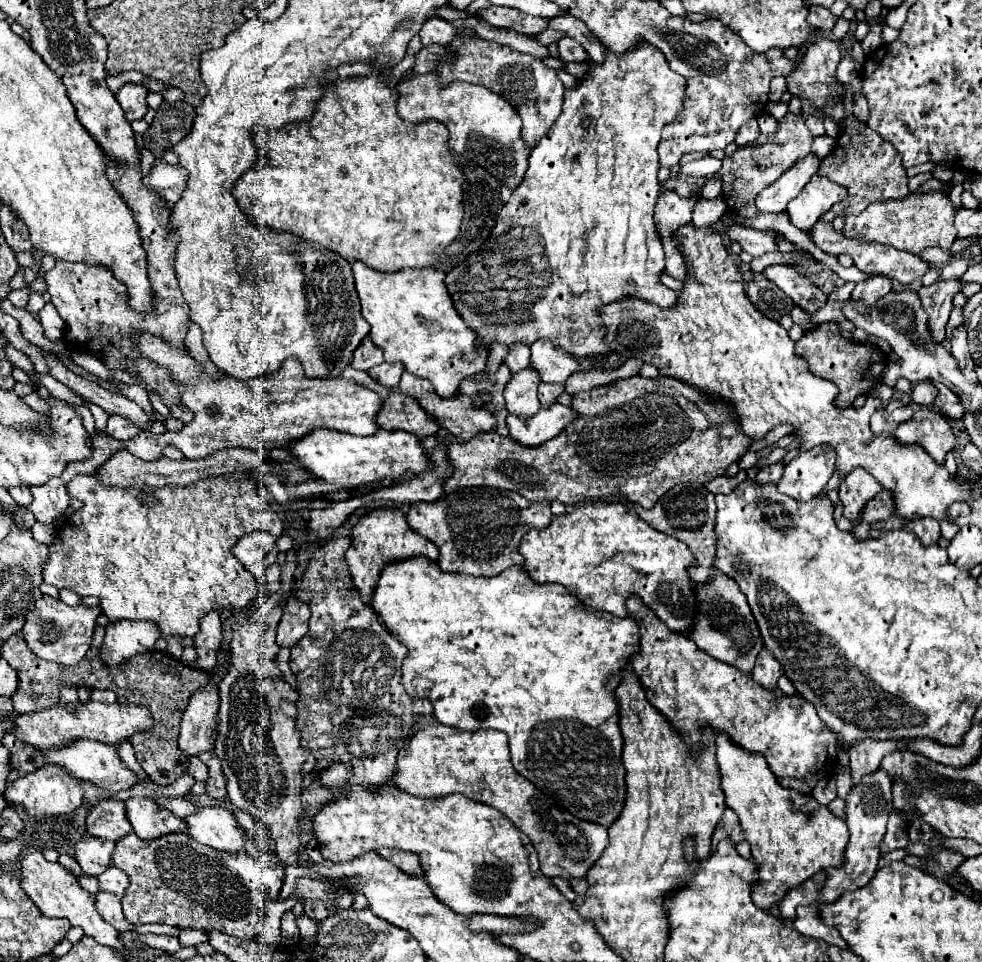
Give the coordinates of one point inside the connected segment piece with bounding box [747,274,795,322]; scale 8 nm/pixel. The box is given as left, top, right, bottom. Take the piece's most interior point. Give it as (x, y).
(764, 295)

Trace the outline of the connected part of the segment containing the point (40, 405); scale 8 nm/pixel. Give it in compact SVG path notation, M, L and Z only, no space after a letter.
M31 392L29 396L23 396L21 400L23 400L31 410L35 410L35 412L39 412L39 414L41 414L41 410L47 408L47 404L43 402L43 398L41 398L37 392Z

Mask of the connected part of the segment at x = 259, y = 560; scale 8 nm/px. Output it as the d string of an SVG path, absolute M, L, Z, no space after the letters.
M253 532L245 534L233 548L233 554L259 583L266 582L267 568L277 561L275 542L269 532Z

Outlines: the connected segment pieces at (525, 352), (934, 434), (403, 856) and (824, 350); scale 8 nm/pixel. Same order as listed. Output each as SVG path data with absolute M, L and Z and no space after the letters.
M513 344L509 354L505 356L505 364L515 374L529 366L529 346L527 344Z
M940 413L935 418L925 420L925 422L907 420L907 422L899 424L895 436L901 444L919 444L919 446L923 446L929 452L929 456L935 458L935 462L939 462L939 464L945 462L945 454L955 444L953 428Z
M379 850L379 856L383 856L385 860L393 862L401 872L409 874L409 876L419 876L423 878L423 868L419 864L419 858L413 856L411 852L401 852L401 850Z
M831 322L819 324L813 332L807 332L795 344L795 352L807 360L807 364L815 376L829 380L839 388L837 404L853 404L855 396L867 394L877 382L881 382L881 376L887 366L887 360L877 346L873 346L869 342L859 344L859 342L845 340L841 336L837 324L831 324Z

